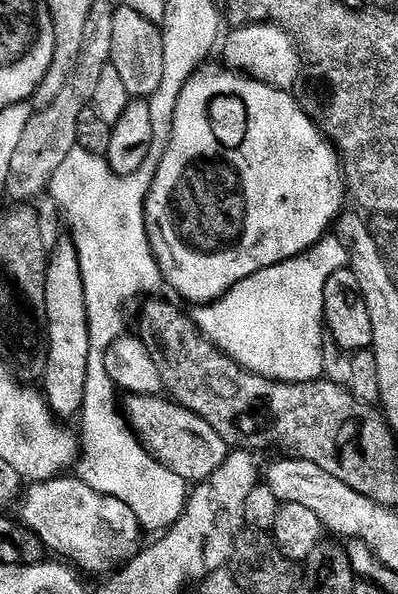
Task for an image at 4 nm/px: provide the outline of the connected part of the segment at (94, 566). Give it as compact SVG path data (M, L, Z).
M72 477L33 483L23 492L19 507L25 525L56 554L54 556L75 565L81 572L100 575L103 571L112 573L124 567L141 550L140 520L111 494L96 492L78 477L68 478Z

